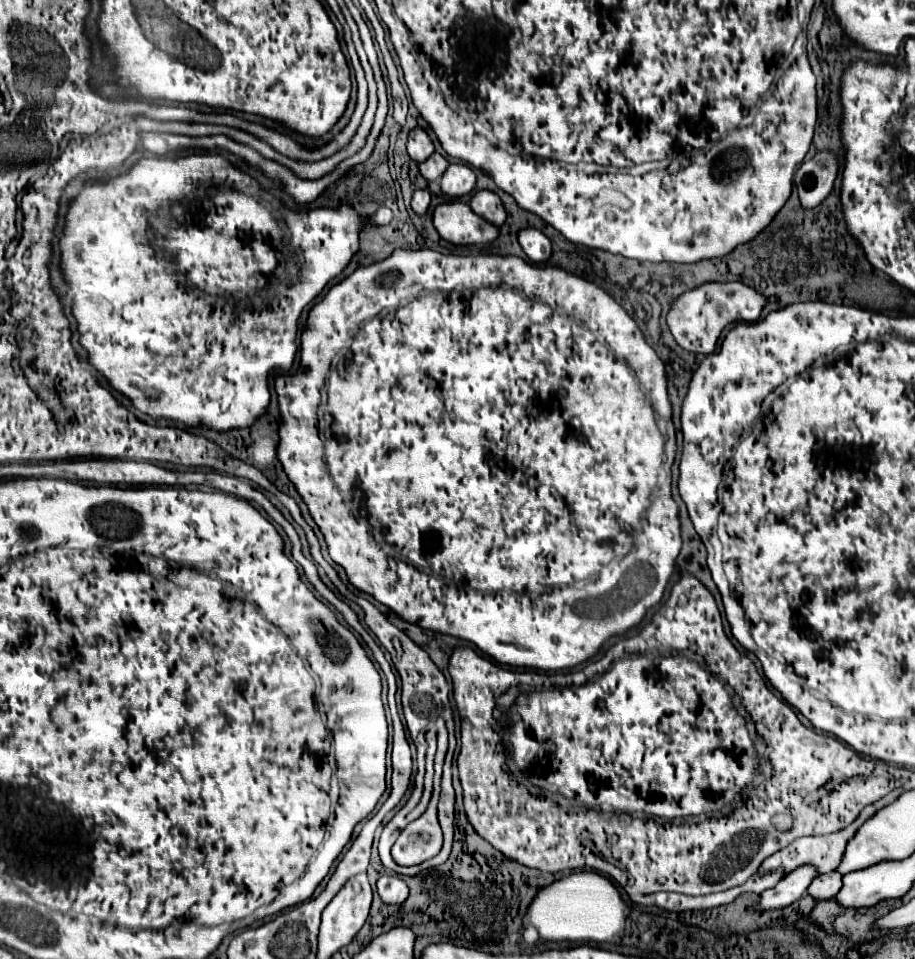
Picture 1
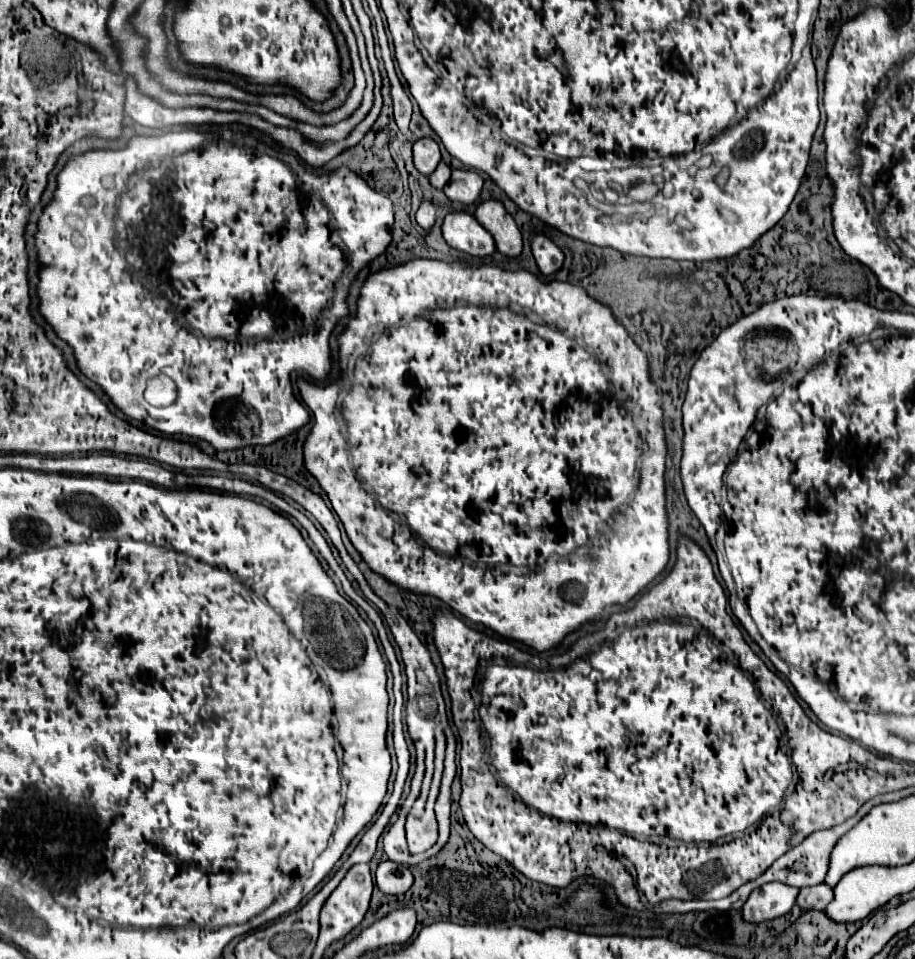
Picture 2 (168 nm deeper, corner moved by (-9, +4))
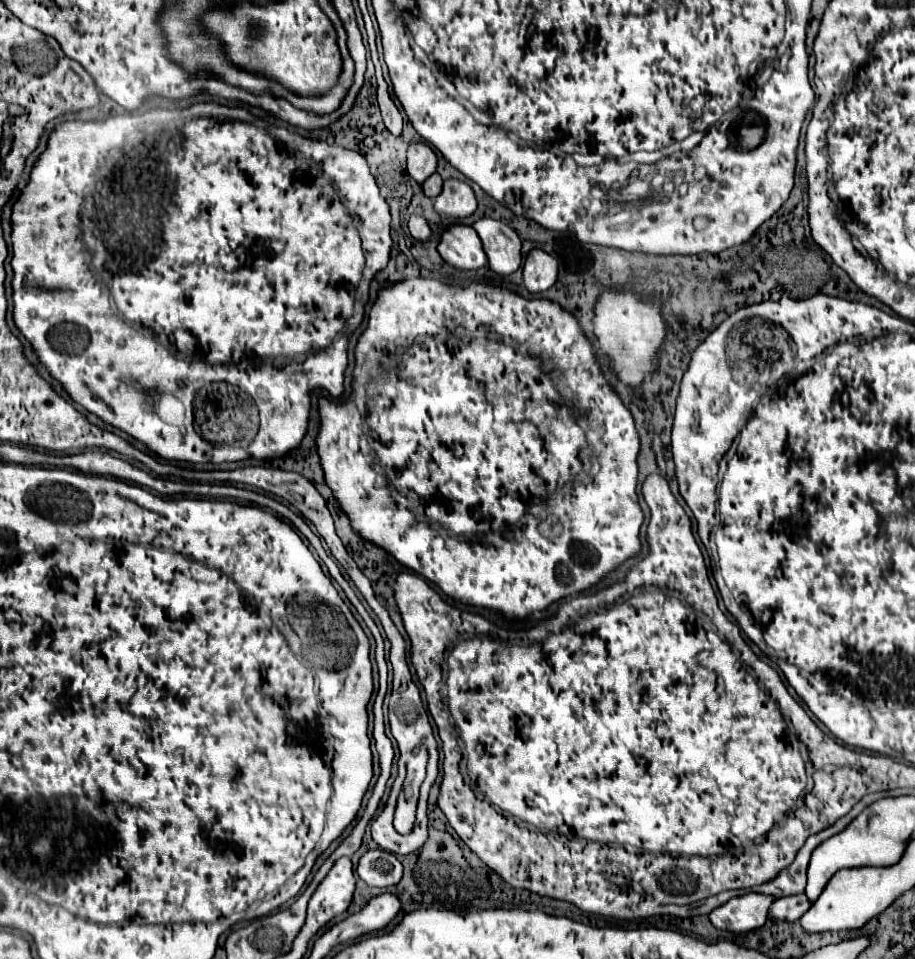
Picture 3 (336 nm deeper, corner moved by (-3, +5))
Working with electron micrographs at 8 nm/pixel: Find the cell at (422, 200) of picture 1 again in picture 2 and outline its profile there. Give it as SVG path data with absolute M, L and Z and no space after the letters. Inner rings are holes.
M424 201L424 203L420 205L420 209L416 211L416 223L418 223L424 231L428 231L428 229L434 225L434 219L436 219L436 207L434 207L432 203Z

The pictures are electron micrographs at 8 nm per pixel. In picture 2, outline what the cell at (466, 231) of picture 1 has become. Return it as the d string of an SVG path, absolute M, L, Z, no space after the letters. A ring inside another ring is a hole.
M466 211L448 213L442 231L450 247L474 257L488 257L496 249L490 233L480 223L476 223L474 215Z

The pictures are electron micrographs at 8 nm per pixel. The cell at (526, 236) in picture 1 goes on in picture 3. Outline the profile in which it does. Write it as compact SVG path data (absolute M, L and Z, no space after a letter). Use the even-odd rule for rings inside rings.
M540 248L530 250L524 262L524 278L522 278L528 292L540 294L548 290L556 282L556 274L558 274L558 260L554 256L546 254Z

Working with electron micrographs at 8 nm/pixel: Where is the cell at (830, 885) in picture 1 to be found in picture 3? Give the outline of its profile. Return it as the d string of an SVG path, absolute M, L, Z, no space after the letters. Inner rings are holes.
M794 894L794 896L784 896L774 900L774 904L770 906L770 914L778 920L788 920L788 922L796 922L802 918L802 914L812 906L812 902L808 900L808 896L802 894Z

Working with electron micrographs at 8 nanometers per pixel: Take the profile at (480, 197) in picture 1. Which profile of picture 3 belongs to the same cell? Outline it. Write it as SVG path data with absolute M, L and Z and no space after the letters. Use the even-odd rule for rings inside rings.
M478 218L472 228L478 232L482 244L484 244L484 252L488 256L488 266L500 274L500 276L508 276L514 270L518 270L522 256L520 256L520 238L518 234L506 226L500 220L494 218Z

